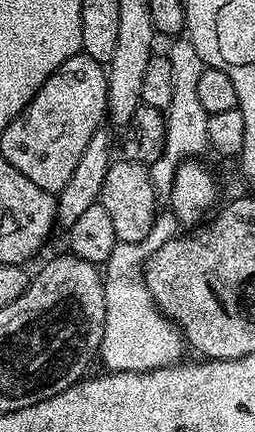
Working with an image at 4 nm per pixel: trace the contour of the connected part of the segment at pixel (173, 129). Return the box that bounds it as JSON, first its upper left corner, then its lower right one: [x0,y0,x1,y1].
[149,37,209,204]

